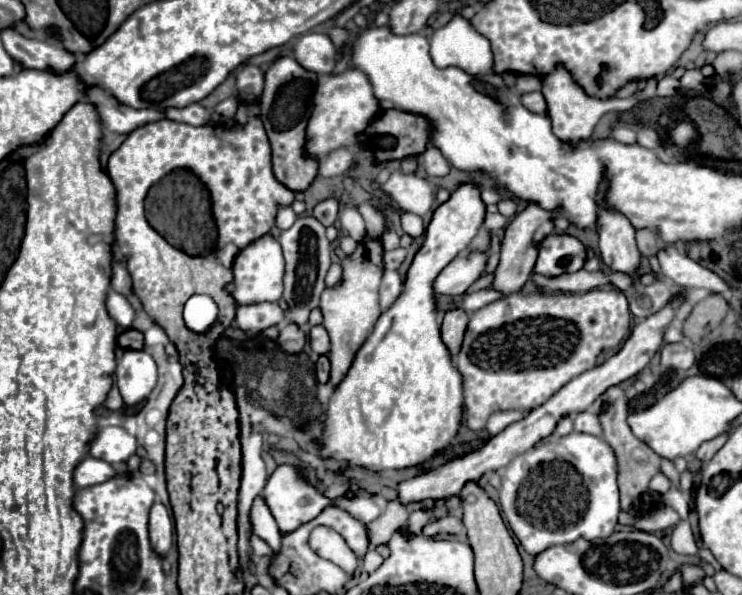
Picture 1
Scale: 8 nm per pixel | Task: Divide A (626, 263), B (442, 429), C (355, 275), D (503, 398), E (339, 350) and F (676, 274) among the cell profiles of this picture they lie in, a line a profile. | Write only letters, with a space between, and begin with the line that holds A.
A
B
C E
D
F

